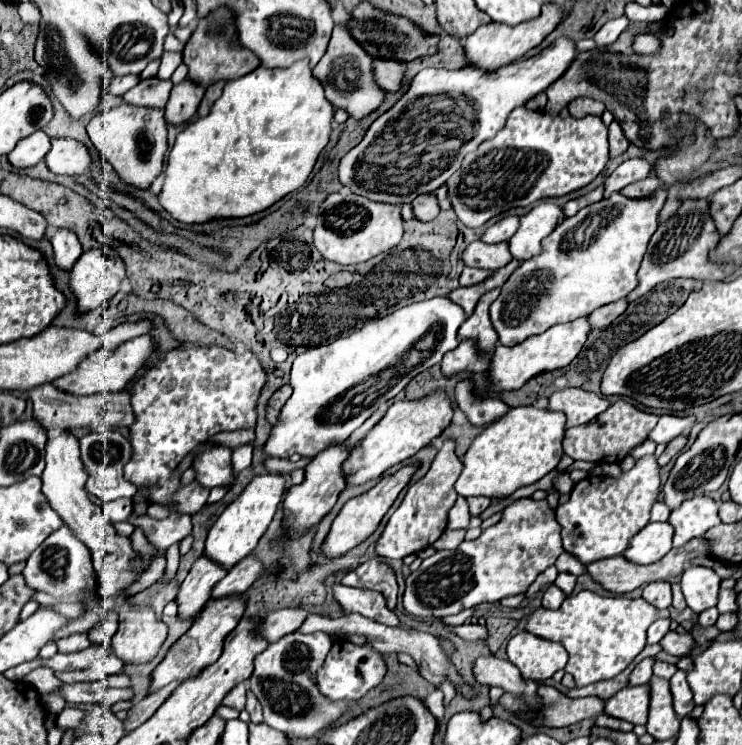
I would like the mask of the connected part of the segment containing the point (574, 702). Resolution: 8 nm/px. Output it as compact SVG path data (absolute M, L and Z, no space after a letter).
M540 684L538 688L544 708L538 710L540 720L534 724L544 724L552 728L560 726L570 726L586 718L596 718L598 714L604 712L604 700L598 696L588 696L588 698L568 698L566 694L558 692L556 686Z

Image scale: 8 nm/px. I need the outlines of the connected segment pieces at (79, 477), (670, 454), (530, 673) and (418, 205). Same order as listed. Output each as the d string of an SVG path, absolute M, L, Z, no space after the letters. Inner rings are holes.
M66 428L58 436L48 438L45 447L45 463L45 469L42 472L42 482L44 482L42 492L46 494L52 508L58 512L58 516L90 548L92 560L94 560L94 570L98 576L100 596L104 596L104 598L114 596L116 592L124 590L130 582L136 580L134 574L130 574L130 558L134 558L136 552L130 544L130 538L122 538L114 530L114 526L108 520L108 516L104 514L104 510L90 500L90 494L86 490L88 474L86 474L86 468L80 458L80 444L78 444L74 430Z
M680 434L680 436L676 436L672 442L668 442L668 444L666 444L664 454L658 458L658 464L660 464L660 466L668 464L676 454L680 454L680 452L682 452L682 448L686 446L686 442L688 442L688 436L684 436L684 434Z
M524 630L508 642L508 660L524 678L540 682L566 666L568 652L560 642L550 642Z
M432 192L418 196L418 198L412 202L412 206L414 206L414 216L416 216L418 220L422 220L422 222L434 220L434 218L440 214L438 198L436 198L436 194L432 194Z

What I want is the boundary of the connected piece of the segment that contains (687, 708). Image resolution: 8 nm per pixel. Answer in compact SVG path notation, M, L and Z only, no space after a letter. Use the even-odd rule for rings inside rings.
M678 670L672 678L670 678L670 690L674 696L674 710L678 714L678 718L688 716L694 710L694 700L692 700L692 690L686 682L686 672Z

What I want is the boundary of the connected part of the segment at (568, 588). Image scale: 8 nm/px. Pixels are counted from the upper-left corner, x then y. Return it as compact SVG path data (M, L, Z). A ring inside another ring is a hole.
M560 572L554 584L556 584L562 592L570 594L570 592L572 592L572 588L574 588L574 582L576 582L576 576L572 576L572 574L562 574L562 572Z

